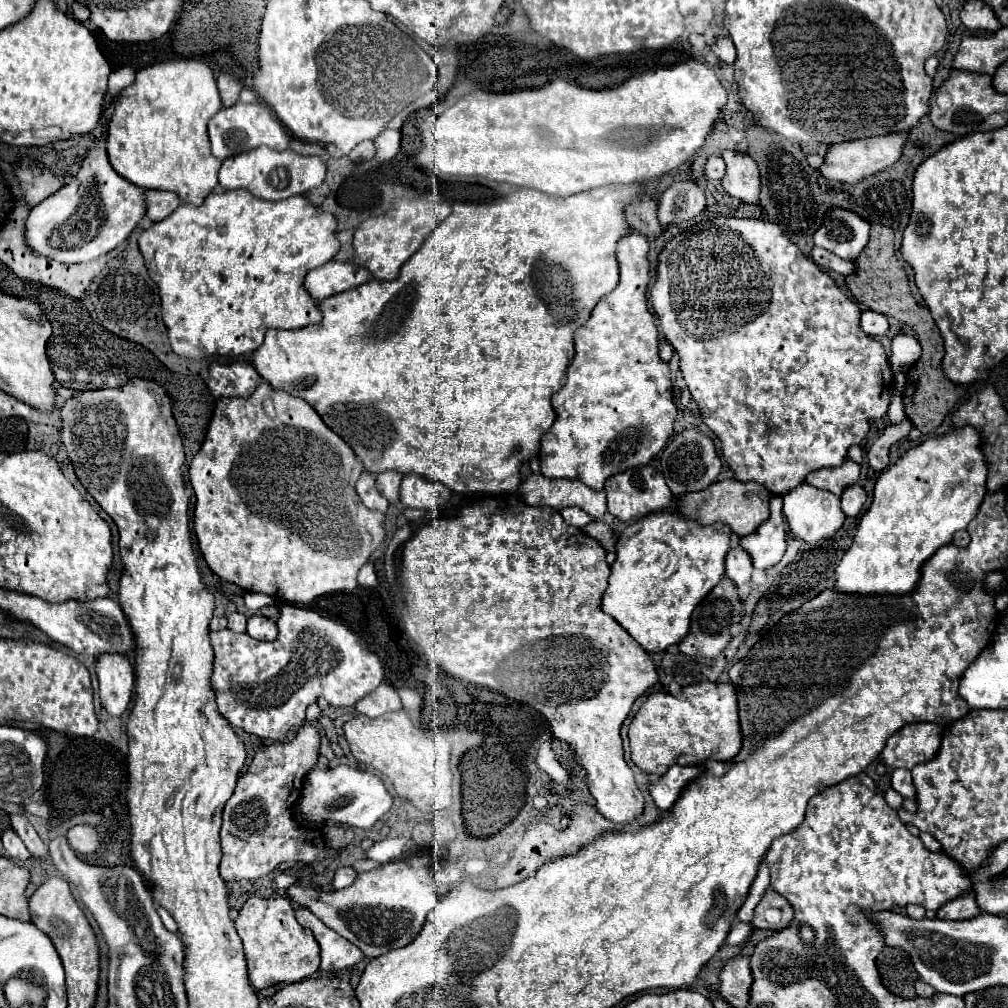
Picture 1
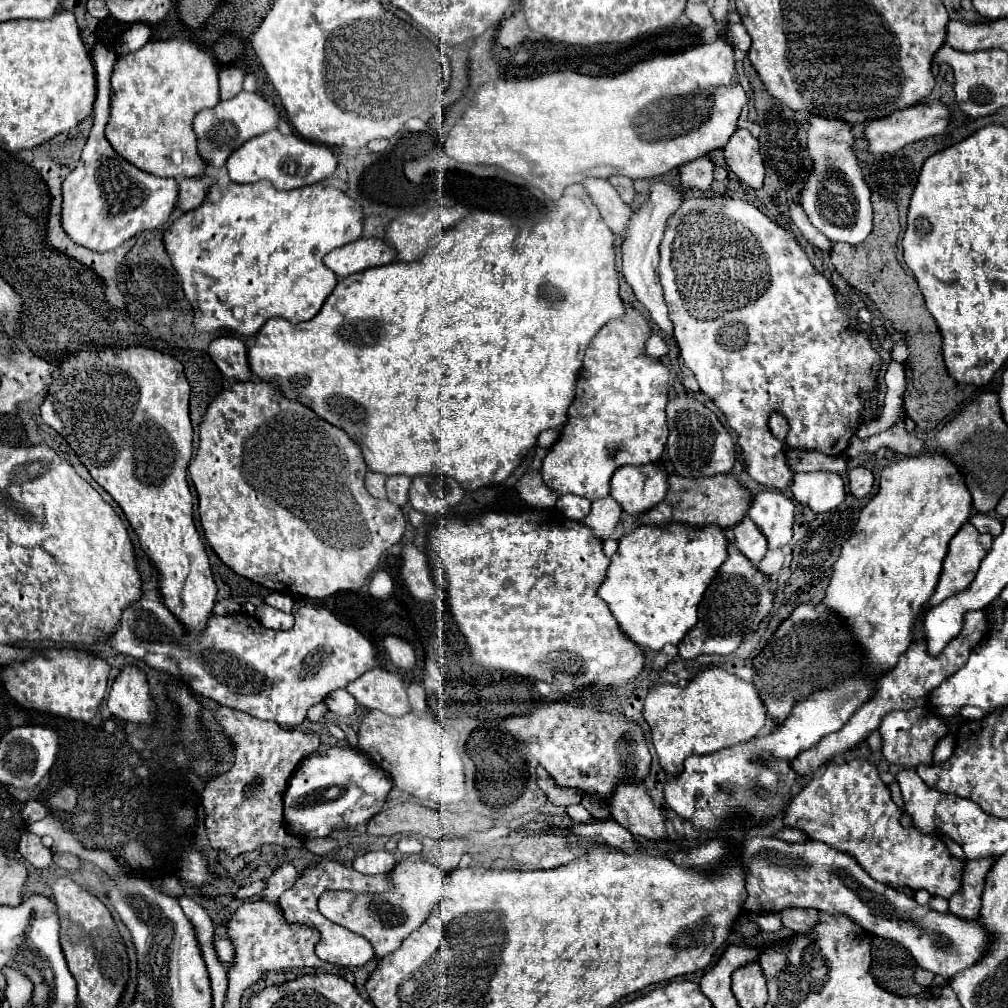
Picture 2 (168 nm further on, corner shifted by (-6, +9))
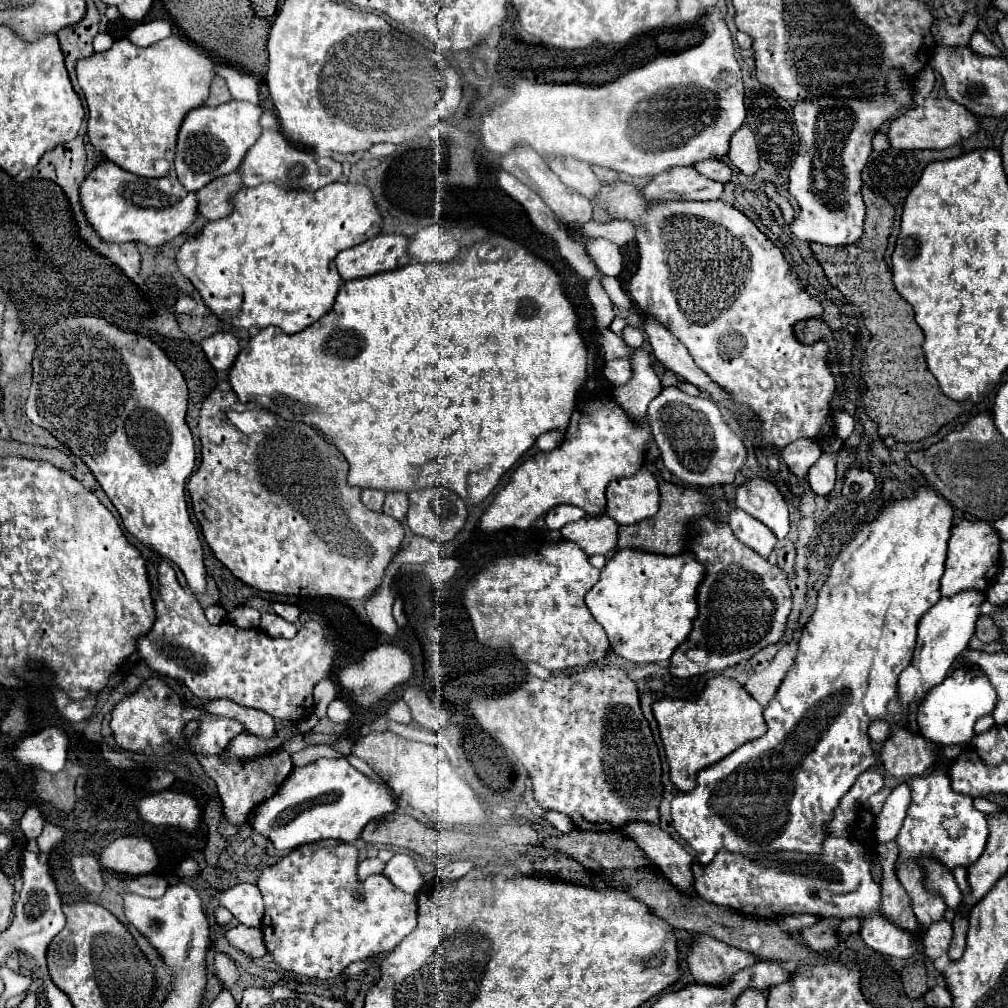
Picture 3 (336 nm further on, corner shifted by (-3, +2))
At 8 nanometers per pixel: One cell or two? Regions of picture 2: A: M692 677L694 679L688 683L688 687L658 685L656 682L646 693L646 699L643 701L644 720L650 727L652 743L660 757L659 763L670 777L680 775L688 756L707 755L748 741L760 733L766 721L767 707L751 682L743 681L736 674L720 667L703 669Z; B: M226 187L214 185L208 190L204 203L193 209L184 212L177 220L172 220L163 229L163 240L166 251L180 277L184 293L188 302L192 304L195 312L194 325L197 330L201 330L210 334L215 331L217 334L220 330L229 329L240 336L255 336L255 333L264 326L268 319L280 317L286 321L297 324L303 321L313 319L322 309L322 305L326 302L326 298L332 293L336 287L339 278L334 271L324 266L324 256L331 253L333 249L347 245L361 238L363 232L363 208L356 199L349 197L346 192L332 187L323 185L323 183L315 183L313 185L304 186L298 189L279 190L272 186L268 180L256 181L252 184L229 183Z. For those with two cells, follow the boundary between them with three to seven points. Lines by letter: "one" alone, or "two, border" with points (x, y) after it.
A: one
B: one

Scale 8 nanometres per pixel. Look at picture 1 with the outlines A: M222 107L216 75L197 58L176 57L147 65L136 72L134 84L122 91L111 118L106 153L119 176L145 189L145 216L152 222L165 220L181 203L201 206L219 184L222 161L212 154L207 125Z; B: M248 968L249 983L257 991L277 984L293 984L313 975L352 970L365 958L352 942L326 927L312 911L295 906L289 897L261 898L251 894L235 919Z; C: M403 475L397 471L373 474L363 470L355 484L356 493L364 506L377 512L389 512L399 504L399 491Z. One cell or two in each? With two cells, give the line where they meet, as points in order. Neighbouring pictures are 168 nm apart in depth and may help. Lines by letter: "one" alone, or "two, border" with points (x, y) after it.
A: two, border (145, 190), (153, 188), (172, 191), (181, 202)
B: two, border (295, 906), (295, 918), (313, 934), (317, 942), (320, 951), (318, 973)
C: two, border (375, 474), (376, 489), (390, 506)

